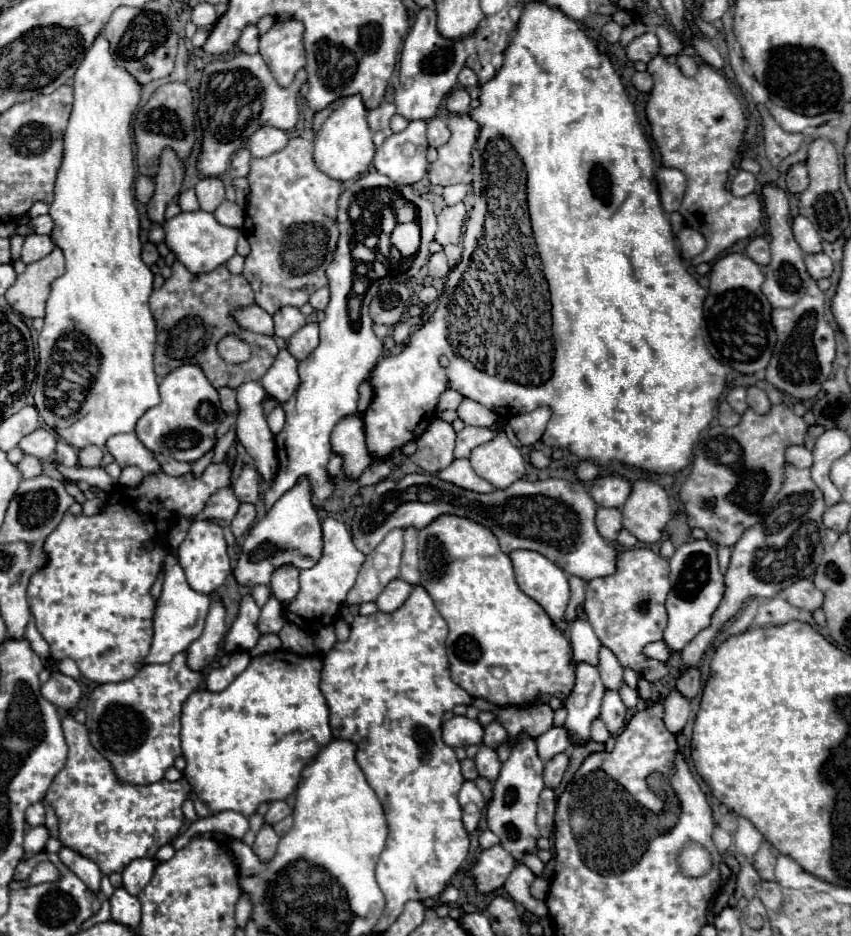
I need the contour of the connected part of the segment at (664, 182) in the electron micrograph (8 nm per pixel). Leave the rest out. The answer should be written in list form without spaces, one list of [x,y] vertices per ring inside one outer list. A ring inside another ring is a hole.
[[[659,168],[655,174],[655,180],[659,184],[661,204],[667,214],[679,210],[683,194],[685,194],[685,176],[677,168]]]

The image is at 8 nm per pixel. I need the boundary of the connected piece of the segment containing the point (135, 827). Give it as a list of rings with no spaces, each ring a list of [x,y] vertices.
[[[67,714],[63,718],[61,726],[63,726],[65,742],[67,742],[67,748],[69,748],[67,764],[55,776],[47,796],[43,798],[43,802],[47,802],[55,810],[57,818],[59,818],[59,840],[61,840],[61,844],[73,848],[81,856],[91,858],[101,868],[101,872],[105,876],[109,876],[113,872],[121,874],[129,866],[129,862],[133,862],[135,858],[145,858],[145,856],[153,858],[157,854],[157,850],[163,844],[169,844],[179,834],[179,830],[183,826],[183,810],[181,810],[181,806],[193,794],[189,782],[185,778],[181,778],[177,782],[161,780],[161,782],[147,784],[147,786],[133,786],[133,784],[121,782],[115,776],[115,770],[113,770],[111,762],[105,756],[97,754],[97,750],[93,750],[85,724],[75,722]]]

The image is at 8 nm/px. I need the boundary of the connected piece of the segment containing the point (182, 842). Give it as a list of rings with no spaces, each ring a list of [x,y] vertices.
[[[225,810],[225,812],[217,812],[217,814],[209,814],[205,818],[199,818],[197,822],[193,822],[190,827],[172,842],[175,850],[185,847],[196,834],[209,834],[209,832],[223,832],[231,838],[241,838],[245,834],[245,830],[249,828],[249,822],[243,814],[233,812],[233,810]]]

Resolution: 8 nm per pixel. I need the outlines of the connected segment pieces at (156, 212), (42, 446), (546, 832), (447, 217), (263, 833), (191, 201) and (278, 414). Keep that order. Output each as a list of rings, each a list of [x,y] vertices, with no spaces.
[[[163,150],[159,160],[159,174],[155,176],[155,194],[147,204],[147,216],[153,224],[165,222],[165,208],[181,192],[183,182],[183,162],[175,156],[173,150]]]
[[[37,428],[35,432],[27,434],[21,442],[19,442],[19,448],[25,452],[25,454],[31,454],[31,456],[37,456],[37,458],[51,458],[53,452],[55,452],[55,444],[57,444],[57,436],[53,430],[47,430],[47,428]]]
[[[543,788],[537,812],[537,828],[543,838],[551,836],[553,822],[555,822],[555,792],[551,788]]]
[[[455,204],[455,206],[447,206],[441,214],[439,214],[439,230],[435,234],[435,240],[441,246],[447,244],[457,244],[459,236],[461,236],[461,228],[465,224],[467,218],[467,210],[465,204]]]
[[[265,824],[255,838],[253,844],[253,852],[261,858],[261,862],[271,862],[275,852],[277,852],[277,844],[279,844],[279,836],[273,832],[273,826]]]
[[[195,190],[183,192],[179,196],[179,206],[181,206],[181,210],[197,210],[199,202],[197,202],[197,196],[195,196]]]
[[[279,404],[267,416],[267,422],[269,422],[269,430],[273,432],[273,436],[277,436],[281,432],[281,428],[283,428],[283,422],[285,422],[285,412],[283,412],[283,408]]]

